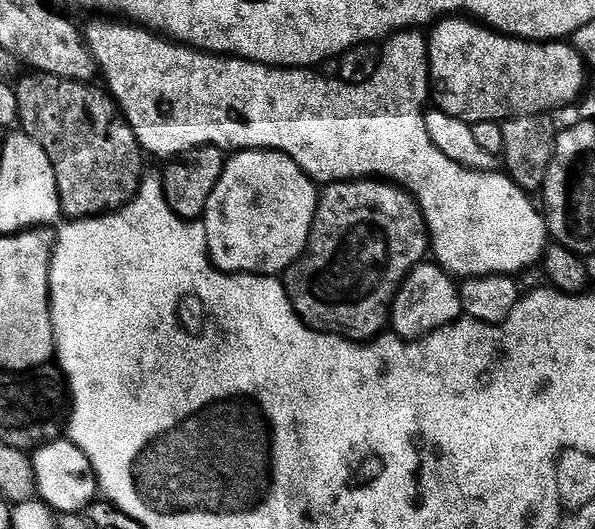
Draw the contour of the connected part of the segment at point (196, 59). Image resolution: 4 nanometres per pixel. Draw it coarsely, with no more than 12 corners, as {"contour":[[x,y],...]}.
{"contour":[[83,29],[149,157],[286,155],[379,178],[456,278],[539,265],[550,233],[503,171],[426,134],[428,42],[364,84]]}

